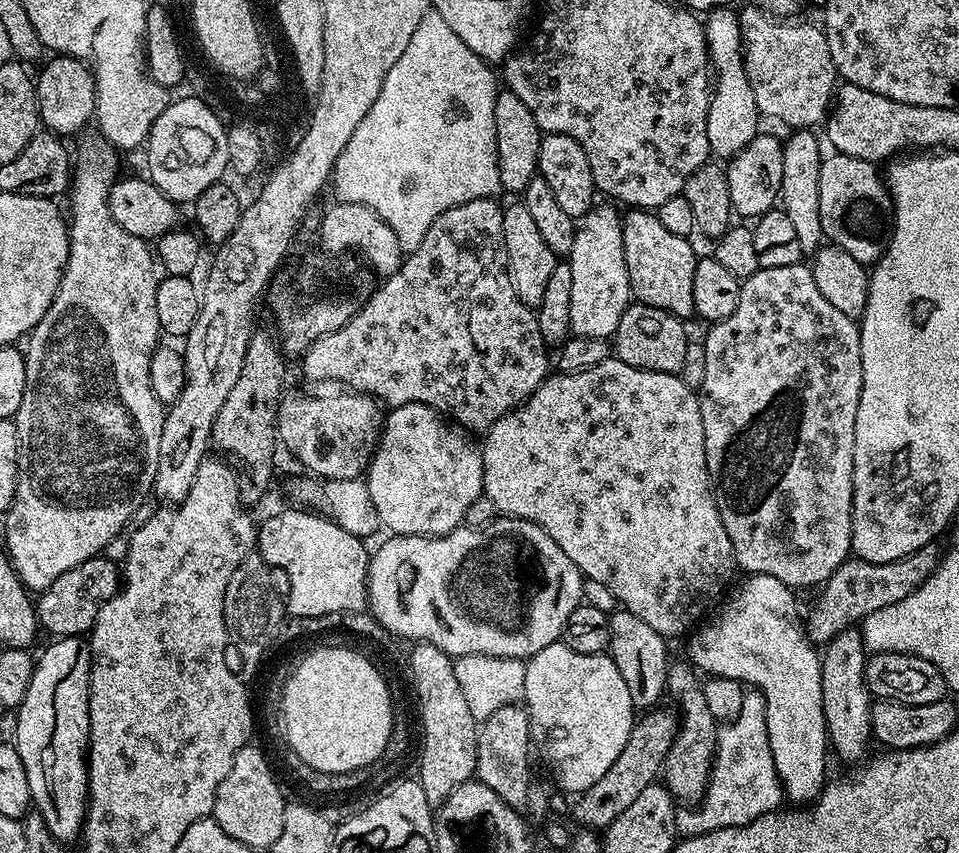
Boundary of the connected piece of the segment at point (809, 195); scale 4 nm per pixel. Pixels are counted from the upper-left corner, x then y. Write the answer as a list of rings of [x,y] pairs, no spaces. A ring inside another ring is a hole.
[[[796,130],[789,140],[783,141],[784,157],[782,158],[782,182],[780,183],[779,203],[786,214],[790,214],[790,222],[794,222],[794,230],[798,234],[798,246],[801,253],[814,254],[825,243],[822,230],[822,218],[818,210],[818,178],[822,151],[816,141],[815,131]]]

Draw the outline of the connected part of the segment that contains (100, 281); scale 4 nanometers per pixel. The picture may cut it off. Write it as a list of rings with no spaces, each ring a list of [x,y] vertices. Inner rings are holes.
[[[88,136],[80,144],[80,149],[74,152],[74,171],[70,176],[70,197],[72,196],[72,216],[70,212],[70,227],[68,230],[68,261],[64,263],[64,273],[60,279],[60,288],[56,291],[54,302],[50,302],[50,310],[46,310],[46,314],[42,318],[42,322],[38,322],[38,326],[32,329],[27,337],[26,355],[26,394],[22,394],[22,406],[18,406],[15,414],[16,429],[18,430],[18,438],[20,439],[20,457],[18,458],[18,482],[16,483],[16,493],[12,499],[12,505],[8,508],[4,520],[4,544],[3,547],[8,553],[8,559],[12,561],[12,567],[16,569],[16,573],[20,575],[20,582],[25,588],[33,593],[39,594],[44,589],[50,586],[50,582],[54,582],[54,578],[62,578],[62,574],[66,574],[66,570],[74,570],[74,566],[78,566],[82,562],[86,562],[90,558],[101,555],[105,551],[104,547],[127,526],[132,520],[132,515],[140,508],[140,503],[144,500],[144,495],[147,492],[153,491],[152,483],[156,477],[158,470],[158,446],[162,443],[162,422],[166,411],[165,405],[161,404],[160,399],[154,394],[154,390],[150,386],[150,358],[156,353],[156,349],[162,340],[160,323],[158,322],[158,305],[154,302],[156,297],[156,286],[158,283],[158,261],[154,255],[153,249],[150,247],[149,241],[138,238],[134,234],[126,234],[126,230],[122,230],[122,226],[118,226],[118,222],[114,222],[114,218],[110,214],[110,206],[108,205],[108,195],[113,184],[118,179],[116,171],[120,168],[120,160],[117,149],[113,148],[107,139],[103,140],[100,136]]]

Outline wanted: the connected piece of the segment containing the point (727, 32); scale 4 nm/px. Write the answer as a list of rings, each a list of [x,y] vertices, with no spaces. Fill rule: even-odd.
[[[725,6],[723,8],[713,8],[711,12],[707,13],[706,19],[703,21],[704,37],[708,43],[708,59],[710,61],[711,71],[714,73],[714,91],[708,98],[708,117],[706,118],[706,134],[708,135],[708,150],[713,157],[724,156],[723,158],[731,158],[737,156],[742,149],[747,146],[751,140],[758,135],[758,129],[760,122],[762,122],[762,115],[755,104],[754,92],[750,88],[750,79],[747,78],[746,70],[744,69],[744,54],[743,54],[743,42],[740,40],[739,30],[739,18],[735,11],[731,12],[731,7]]]

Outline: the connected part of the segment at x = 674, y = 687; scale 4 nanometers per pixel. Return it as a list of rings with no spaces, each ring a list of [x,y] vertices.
[[[681,658],[677,664],[676,661],[669,663],[666,692],[669,697],[673,696],[676,699],[679,728],[669,752],[665,754],[662,784],[672,793],[673,800],[684,806],[695,806],[704,799],[704,792],[708,788],[708,778],[712,774],[718,722],[706,706],[706,694],[702,687],[701,677],[687,659]]]

